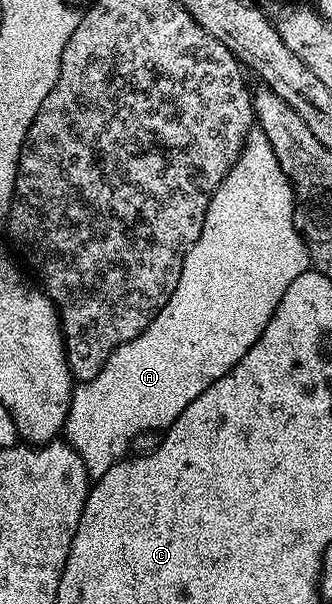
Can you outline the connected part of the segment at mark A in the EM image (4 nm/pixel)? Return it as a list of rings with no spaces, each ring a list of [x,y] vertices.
[[[253,128],[244,141],[244,151],[212,194],[202,232],[182,264],[178,288],[174,288],[168,303],[141,334],[119,346],[108,357],[94,380],[81,382],[72,391],[70,412],[62,434],[74,452],[82,456],[89,479],[101,478],[114,463],[121,461],[138,435],[167,430],[191,402],[210,388],[210,384],[229,374],[258,336],[266,332],[266,324],[270,324],[276,314],[278,300],[286,296],[286,288],[308,269],[308,249],[296,229],[292,183],[286,172],[282,172],[268,137],[259,128]]]

